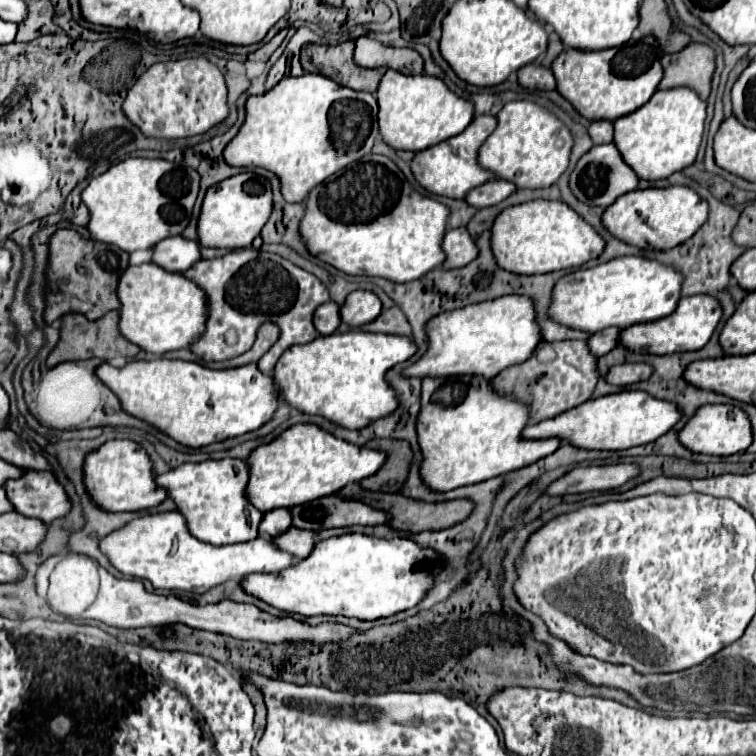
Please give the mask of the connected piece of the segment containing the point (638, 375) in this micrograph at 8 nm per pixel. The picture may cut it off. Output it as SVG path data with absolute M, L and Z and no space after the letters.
M640 362L640 364L620 364L610 368L610 372L606 374L606 380L610 384L618 384L618 386L628 386L628 384L636 384L642 380L648 380L652 376L652 366Z

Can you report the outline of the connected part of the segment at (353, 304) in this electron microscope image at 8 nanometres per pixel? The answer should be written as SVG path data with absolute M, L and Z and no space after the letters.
M356 290L356 292L348 294L346 304L344 304L344 312L340 310L340 316L342 316L344 324L358 328L362 324L376 320L380 316L380 312L382 312L382 302L374 292Z

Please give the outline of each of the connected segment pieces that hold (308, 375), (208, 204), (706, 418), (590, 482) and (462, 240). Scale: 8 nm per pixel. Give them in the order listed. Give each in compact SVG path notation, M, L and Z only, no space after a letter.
M350 330L350 332L334 332L330 336L318 336L314 342L292 346L288 348L274 370L274 382L280 388L280 400L292 404L296 410L306 414L318 414L324 416L344 428L364 428L370 422L384 418L400 406L400 400L396 398L396 390L390 386L388 380L384 380L384 374L394 368L400 362L410 360L416 354L416 342L408 336L398 334L374 334L374 332L362 332L362 330Z
M242 172L226 178L206 192L200 220L198 244L210 248L248 248L260 236L264 224L272 214L272 184L254 172Z
M708 404L698 408L698 412L686 422L680 430L680 442L700 454L716 454L716 456L730 456L738 452L746 452L752 444L752 424L748 414L734 406L734 404Z
M608 464L608 466L588 466L588 468L574 468L558 482L548 488L550 496L562 494L580 494L580 492L594 492L594 490L614 490L620 488L624 482L640 476L638 464Z
M456 228L456 230L446 232L444 252L446 252L444 268L452 270L452 268L460 268L460 266L466 266L468 262L472 262L478 254L478 246L466 228Z

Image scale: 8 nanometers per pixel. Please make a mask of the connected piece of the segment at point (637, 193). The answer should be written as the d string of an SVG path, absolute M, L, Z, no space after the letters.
M668 186L668 188L646 188L646 190L634 190L624 196L620 196L612 206L606 208L602 222L604 226L620 240L638 246L638 248L656 248L656 250L668 250L674 248L708 220L708 202L696 194L690 186Z

